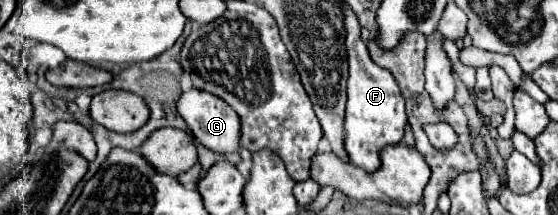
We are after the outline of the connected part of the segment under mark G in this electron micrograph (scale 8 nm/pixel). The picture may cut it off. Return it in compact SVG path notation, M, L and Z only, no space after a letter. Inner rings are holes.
M192 87L190 91L182 93L182 97L178 99L178 113L184 117L184 121L192 129L192 135L196 137L196 141L200 141L206 149L220 153L220 155L240 151L240 143L238 143L238 139L242 137L240 119L236 115L236 111L222 99Z

